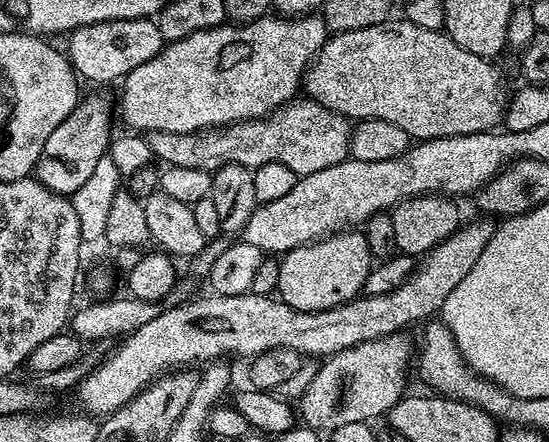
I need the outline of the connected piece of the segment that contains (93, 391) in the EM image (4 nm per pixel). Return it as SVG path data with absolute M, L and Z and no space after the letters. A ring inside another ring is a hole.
M483 220L487 222L471 222L468 224L460 225L459 229L454 230L445 240L441 240L441 244L437 244L427 254L422 255L421 261L416 265L411 275L397 288L394 288L391 292L385 292L384 295L369 295L360 296L353 299L351 302L341 304L337 308L332 310L318 310L316 314L313 312L301 312L300 310L294 310L289 304L285 304L278 297L265 296L252 294L250 292L245 294L238 294L237 296L225 296L224 294L215 294L210 296L211 298L199 298L196 302L187 302L184 306L171 306L168 308L160 309L159 314L153 320L149 320L149 324L141 324L141 328L137 328L132 334L126 335L122 339L123 342L119 346L119 351L112 356L108 362L103 362L99 367L92 369L88 372L81 383L77 387L77 393L79 393L79 406L78 409L87 416L108 416L114 413L115 410L119 410L123 405L129 404L131 400L138 393L141 393L152 381L154 381L160 372L166 371L168 368L178 367L178 362L201 362L200 364L212 363L216 360L226 359L229 355L236 354L239 358L244 360L250 360L256 358L258 354L264 354L270 350L295 350L298 354L302 354L311 360L326 360L331 355L338 352L338 350L344 350L345 348L353 348L357 344L365 344L366 342L372 342L378 338L384 338L390 334L398 334L406 331L406 326L411 326L414 322L420 322L420 324L426 323L432 316L438 315L442 311L445 300L449 296L449 292L453 292L453 288L457 288L457 284L461 284L461 280L465 280L465 276L469 276L469 272L473 272L473 264L477 264L477 260L481 260L481 252L485 252L485 248L489 244L489 240L495 234L496 223L491 220Z

